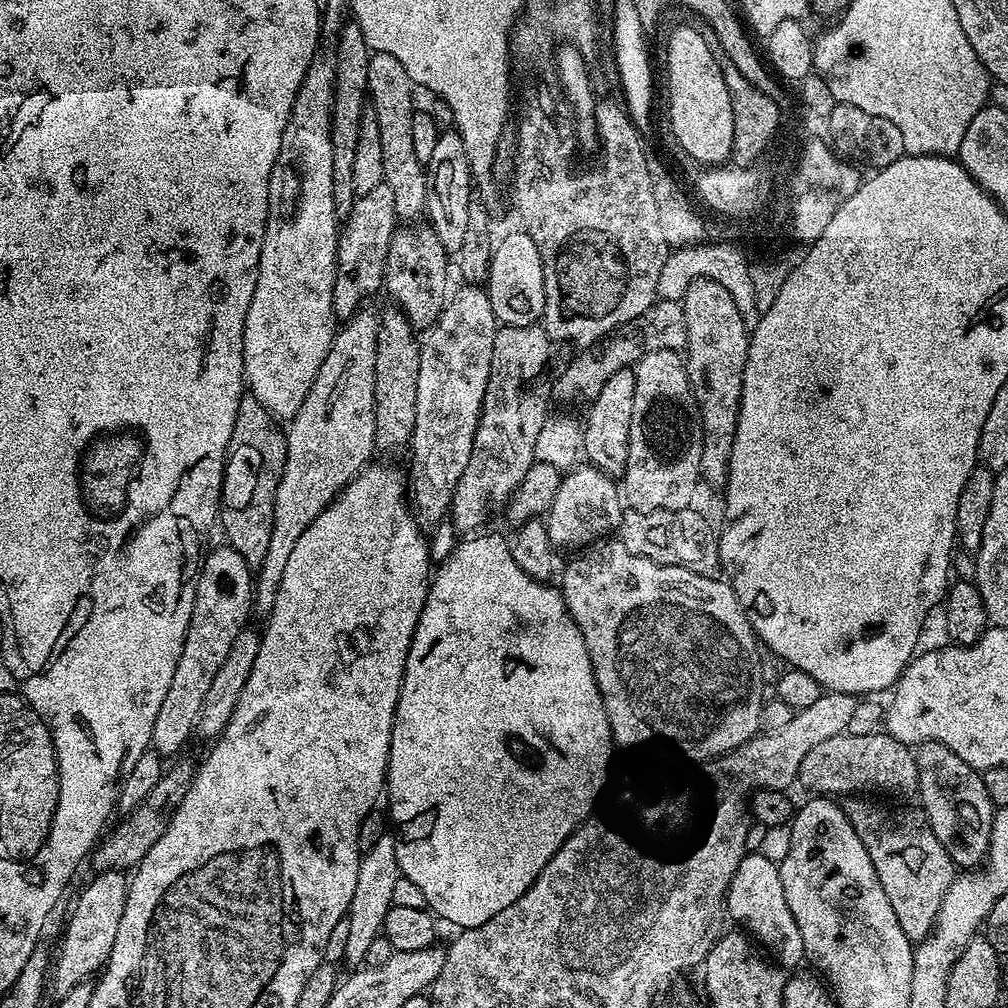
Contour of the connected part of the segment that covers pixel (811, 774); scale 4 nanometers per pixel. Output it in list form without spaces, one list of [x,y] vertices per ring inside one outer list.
[[[884,730],[867,735],[843,732],[834,738],[826,738],[826,742],[814,746],[814,750],[802,758],[798,784],[809,788],[812,791],[809,793],[823,794],[828,798],[840,798],[845,794],[876,794],[872,792],[915,797],[920,783],[916,765],[918,756],[912,752],[915,751],[909,745],[898,742],[898,738]]]

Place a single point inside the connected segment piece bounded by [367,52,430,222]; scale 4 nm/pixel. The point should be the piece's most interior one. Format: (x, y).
(390, 88)

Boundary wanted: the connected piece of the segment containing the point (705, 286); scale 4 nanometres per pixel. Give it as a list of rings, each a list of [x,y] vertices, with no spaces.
[[[698,278],[690,282],[680,303],[687,327],[685,368],[699,406],[703,428],[702,455],[699,459],[701,481],[725,487],[728,481],[730,451],[740,413],[741,382],[748,353],[749,331],[726,286],[713,279]]]

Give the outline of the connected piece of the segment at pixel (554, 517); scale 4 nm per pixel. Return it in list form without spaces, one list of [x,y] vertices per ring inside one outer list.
[[[591,466],[580,467],[573,467],[561,479],[558,494],[554,494],[554,502],[546,516],[548,529],[552,533],[552,547],[557,550],[570,547],[575,540],[596,542],[602,534],[615,533],[622,515],[622,500],[617,485],[616,488],[612,485],[615,484],[613,477]]]

